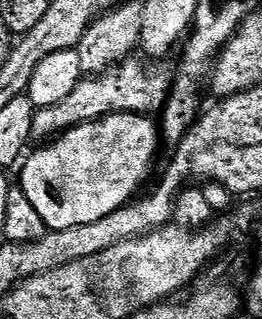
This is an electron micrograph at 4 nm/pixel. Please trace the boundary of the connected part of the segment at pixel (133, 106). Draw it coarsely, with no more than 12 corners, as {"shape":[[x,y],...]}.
{"shape":[[136,57],[34,113],[51,141],[113,113],[164,110],[170,75]]}

